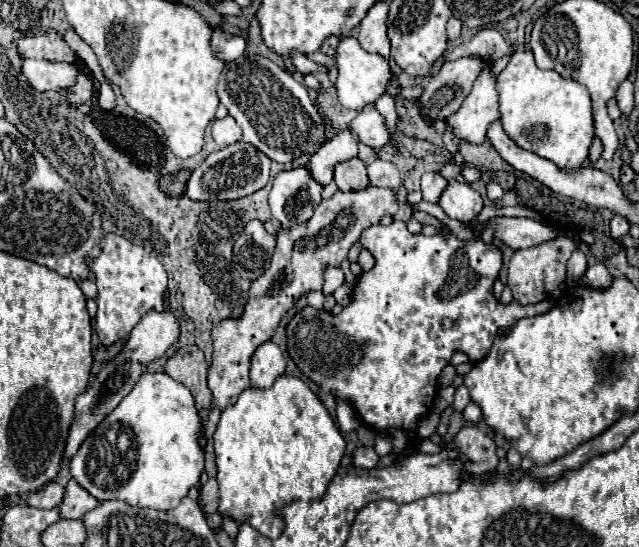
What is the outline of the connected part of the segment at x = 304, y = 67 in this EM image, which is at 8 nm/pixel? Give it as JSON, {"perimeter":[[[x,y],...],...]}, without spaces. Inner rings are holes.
{"perimeter":[[[292,51],[292,53],[290,53],[290,59],[292,59],[292,63],[294,63],[296,71],[300,71],[300,73],[316,73],[316,71],[326,71],[322,65],[318,65],[318,63],[310,61],[306,55],[302,55],[302,53],[298,53],[298,51]]]}

